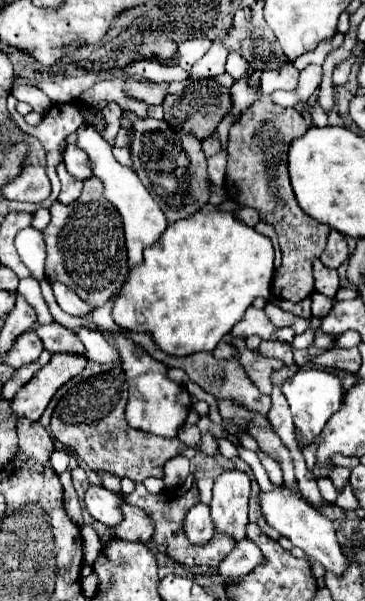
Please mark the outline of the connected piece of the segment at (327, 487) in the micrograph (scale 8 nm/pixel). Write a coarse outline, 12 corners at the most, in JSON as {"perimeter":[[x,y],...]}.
{"perimeter":[[320,476],[317,485],[322,497],[334,503],[339,496],[332,481]]}

